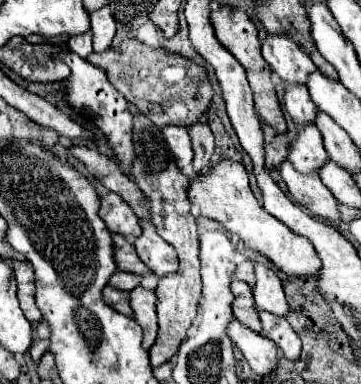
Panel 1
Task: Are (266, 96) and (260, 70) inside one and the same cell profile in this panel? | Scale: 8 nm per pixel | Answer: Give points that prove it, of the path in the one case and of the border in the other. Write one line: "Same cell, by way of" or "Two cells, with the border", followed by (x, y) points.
Same cell, by way of (265, 83)

